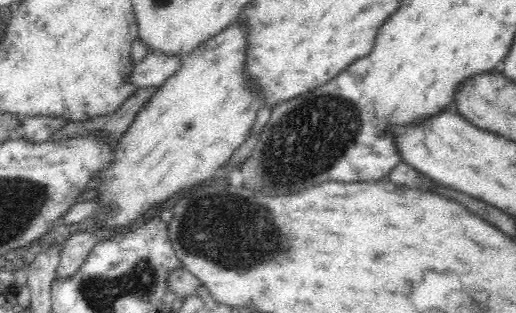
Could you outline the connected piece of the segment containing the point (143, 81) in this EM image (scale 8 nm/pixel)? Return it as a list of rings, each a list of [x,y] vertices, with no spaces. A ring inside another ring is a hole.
[[[152,52],[137,62],[127,76],[127,82],[133,88],[159,87],[170,78],[180,66],[181,59],[169,54]]]

